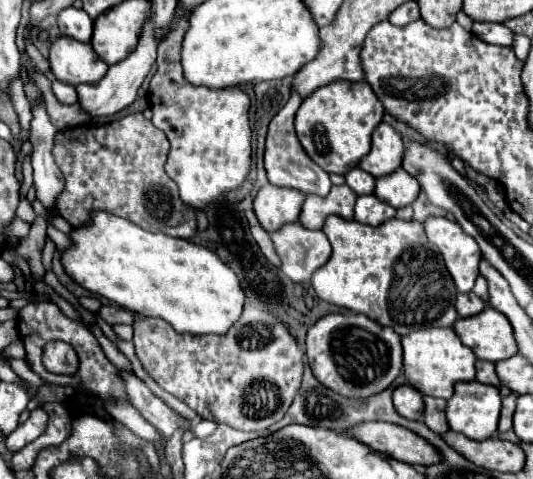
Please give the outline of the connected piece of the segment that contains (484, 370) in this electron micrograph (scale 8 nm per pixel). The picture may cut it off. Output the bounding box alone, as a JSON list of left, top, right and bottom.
[477,361,501,387]

